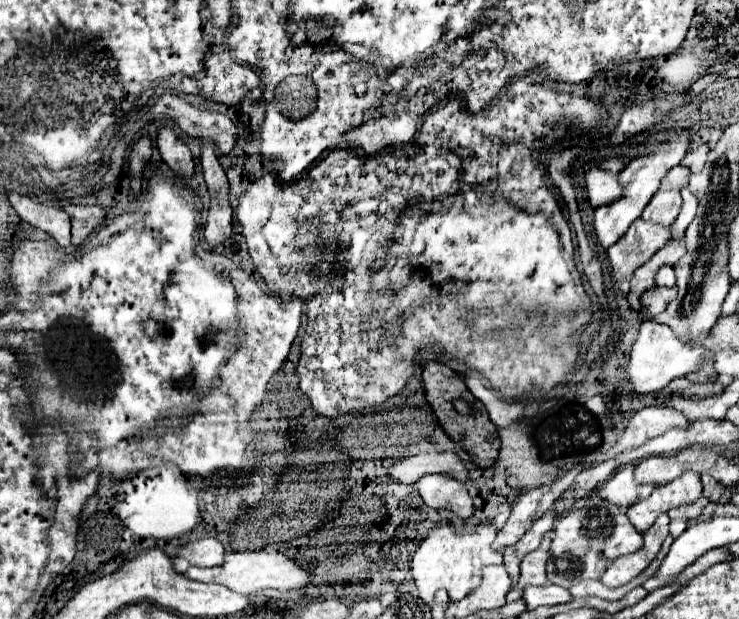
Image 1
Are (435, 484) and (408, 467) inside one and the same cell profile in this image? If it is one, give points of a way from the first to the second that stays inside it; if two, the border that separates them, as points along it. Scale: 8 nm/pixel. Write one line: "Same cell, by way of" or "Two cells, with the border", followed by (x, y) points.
Two cells, with the border (415, 485), (423, 476), (431, 474), (448, 474), (449, 476), (453, 476), (453, 478), (459, 480), (459, 482), (468, 484)

